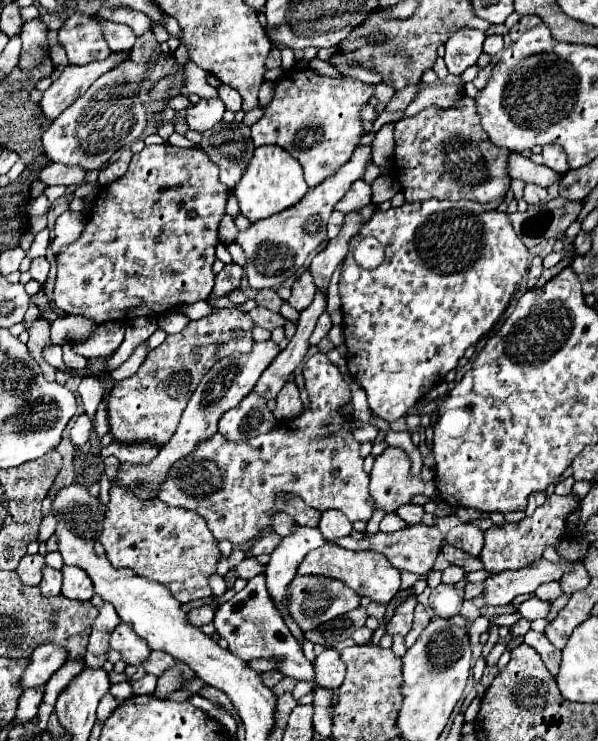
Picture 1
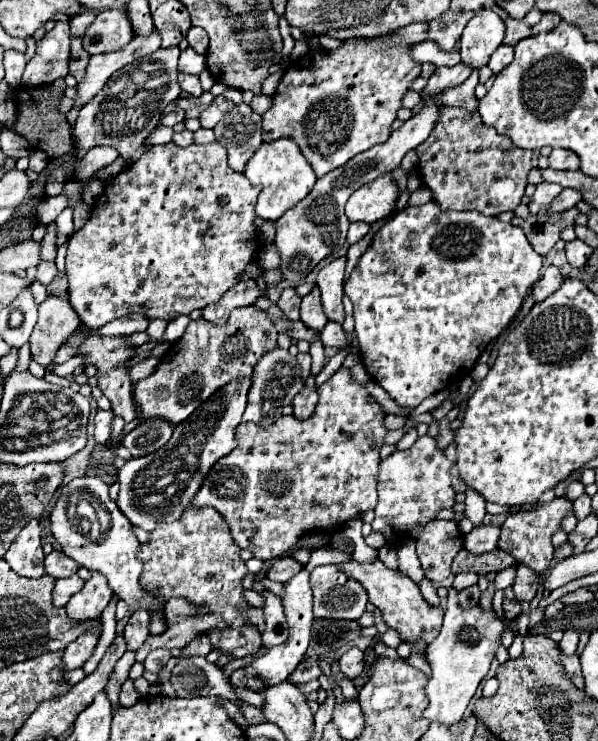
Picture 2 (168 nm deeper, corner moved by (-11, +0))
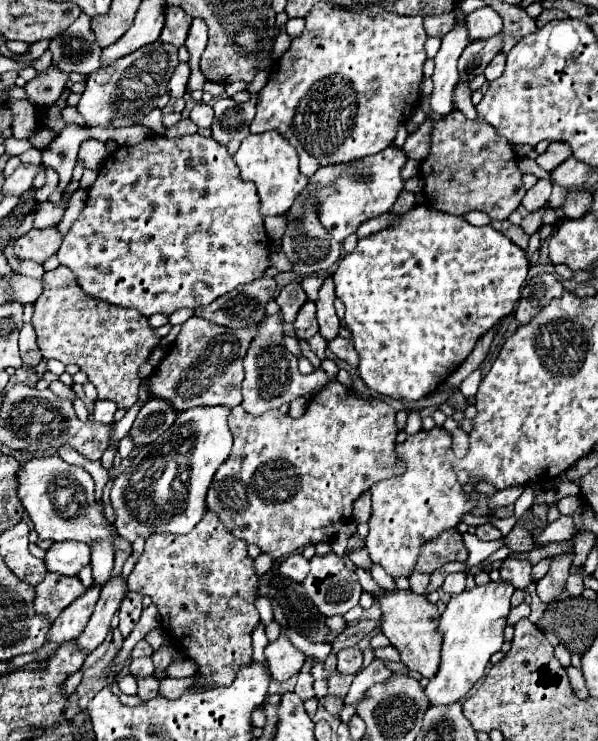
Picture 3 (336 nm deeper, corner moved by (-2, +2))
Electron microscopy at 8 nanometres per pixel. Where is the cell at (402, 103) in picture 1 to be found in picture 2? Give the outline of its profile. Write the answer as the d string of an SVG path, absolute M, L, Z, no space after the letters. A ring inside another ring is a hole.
M462 62L452 66L452 68L436 68L436 72L428 78L428 84L426 88L422 90L422 100L428 100L428 98L434 98L438 94L442 94L444 90L448 88L454 88L454 86L460 86L468 76L470 76L472 68L464 66Z

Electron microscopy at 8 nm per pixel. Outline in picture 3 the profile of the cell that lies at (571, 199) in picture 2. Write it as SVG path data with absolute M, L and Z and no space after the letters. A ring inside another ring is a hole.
M537 210L537 212L531 212L523 218L523 222L519 224L523 228L523 232L527 232L527 236L533 236L537 232L537 228L541 226L541 218L543 218L543 210Z

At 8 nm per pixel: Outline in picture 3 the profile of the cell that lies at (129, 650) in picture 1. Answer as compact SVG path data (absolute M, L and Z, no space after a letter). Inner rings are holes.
M129 592L125 596L125 600L121 602L121 608L119 608L119 630L123 636L129 636L129 632L135 628L135 624L139 622L139 616L141 616L141 600L143 596L139 592Z

